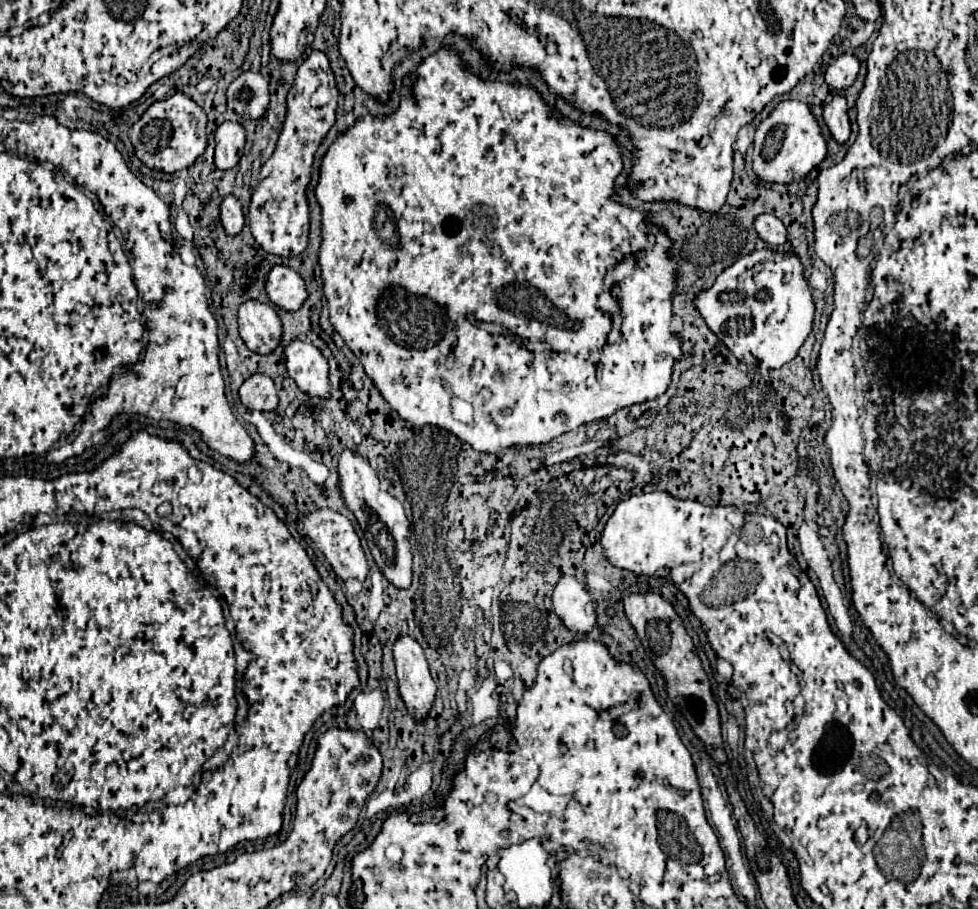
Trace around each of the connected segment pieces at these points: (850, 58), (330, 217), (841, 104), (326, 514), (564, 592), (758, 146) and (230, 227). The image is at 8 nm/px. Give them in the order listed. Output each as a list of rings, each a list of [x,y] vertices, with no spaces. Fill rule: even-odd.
[[[843,54],[829,64],[825,72],[825,82],[833,90],[845,90],[855,82],[857,72],[859,72],[859,60],[853,54]]]
[[[443,48],[437,54],[425,58],[415,70],[415,76],[413,106],[401,104],[399,110],[383,118],[359,118],[345,134],[337,136],[321,160],[321,176],[315,190],[323,210],[323,242],[319,250],[319,264],[323,270],[323,292],[329,302],[331,324],[343,336],[347,346],[361,358],[365,372],[371,376],[383,398],[403,420],[409,420],[415,426],[433,424],[453,432],[459,440],[471,444],[473,450],[497,452],[497,448],[551,442],[559,434],[569,432],[581,424],[607,418],[619,408],[653,400],[663,394],[671,382],[673,364],[677,358],[681,358],[681,340],[669,326],[677,266],[667,256],[671,240],[649,222],[649,212],[621,206],[609,198],[613,194],[613,180],[623,168],[613,136],[577,126],[561,114],[551,112],[553,108],[549,108],[533,88],[483,82],[465,70],[457,52],[451,48]],[[627,252],[645,252],[645,258],[639,258],[637,272],[617,282],[611,289],[621,305],[623,342],[607,346],[611,320],[597,310],[597,296],[601,292],[605,272]],[[453,280],[459,282],[459,290],[453,290]],[[503,326],[507,326],[507,346],[511,346],[511,350],[507,350],[507,378],[503,378]]]
[[[835,96],[823,110],[823,120],[833,136],[835,142],[845,144],[849,140],[851,134],[851,126],[849,126],[849,118],[847,118],[847,100],[843,96]]]
[[[315,510],[309,516],[303,516],[303,528],[305,534],[315,542],[315,546],[325,554],[325,558],[329,560],[329,564],[333,566],[335,574],[343,580],[355,578],[359,582],[365,580],[367,572],[369,572],[369,564],[365,558],[365,552],[361,548],[361,540],[353,528],[353,524],[349,522],[349,518],[345,518],[339,512],[333,510]]]
[[[561,576],[553,590],[553,608],[573,634],[589,634],[597,622],[595,600],[573,576]]]
[[[785,100],[781,102],[769,118],[765,118],[757,132],[753,142],[753,172],[759,180],[775,182],[775,184],[791,184],[801,182],[813,168],[817,168],[825,154],[827,144],[821,136],[819,124],[813,118],[809,106],[801,100]]]
[[[227,196],[221,204],[221,224],[229,236],[237,236],[243,230],[245,216],[241,210],[241,202],[235,196]]]

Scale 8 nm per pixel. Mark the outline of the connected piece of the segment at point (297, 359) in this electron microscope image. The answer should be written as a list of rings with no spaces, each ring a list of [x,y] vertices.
[[[293,340],[285,348],[287,372],[301,392],[317,398],[329,398],[329,364],[319,348],[311,342]]]

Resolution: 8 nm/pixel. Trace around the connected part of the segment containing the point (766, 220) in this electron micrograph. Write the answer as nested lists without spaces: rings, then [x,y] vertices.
[[[761,214],[761,216],[755,218],[753,226],[755,226],[757,236],[763,242],[767,242],[771,246],[779,246],[779,244],[785,242],[787,228],[783,226],[783,222],[777,216],[773,216],[773,214]]]

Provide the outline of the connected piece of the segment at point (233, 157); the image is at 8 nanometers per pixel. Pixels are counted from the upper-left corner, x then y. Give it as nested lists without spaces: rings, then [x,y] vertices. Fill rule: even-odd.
[[[223,122],[215,130],[215,166],[219,170],[235,168],[245,146],[245,128],[239,122]]]

